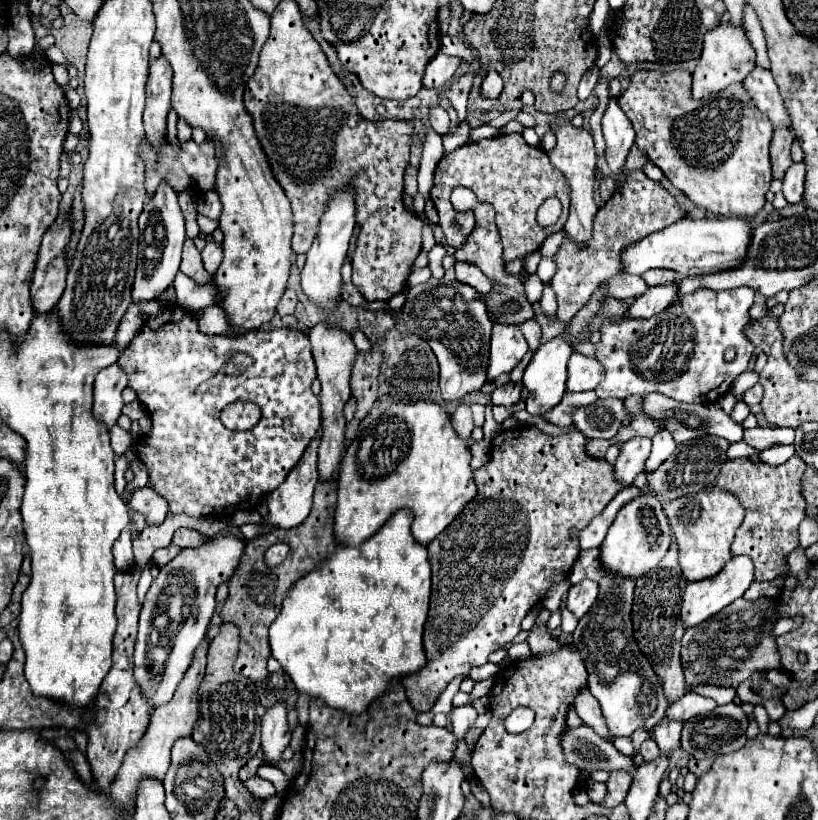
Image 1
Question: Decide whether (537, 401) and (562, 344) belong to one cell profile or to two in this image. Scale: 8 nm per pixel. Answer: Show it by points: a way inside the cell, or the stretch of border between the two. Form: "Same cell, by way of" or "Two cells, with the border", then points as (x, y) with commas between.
Same cell, by way of (554, 359)

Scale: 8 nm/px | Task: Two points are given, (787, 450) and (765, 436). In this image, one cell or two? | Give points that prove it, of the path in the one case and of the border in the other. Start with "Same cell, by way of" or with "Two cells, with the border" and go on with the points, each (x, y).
Two cells, with the border (758, 453), (770, 449), (774, 446), (793, 444)

